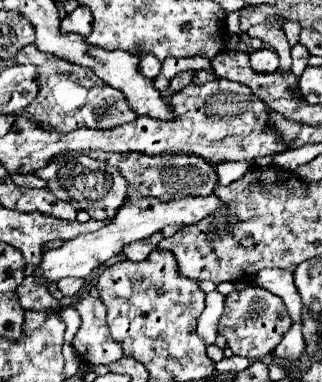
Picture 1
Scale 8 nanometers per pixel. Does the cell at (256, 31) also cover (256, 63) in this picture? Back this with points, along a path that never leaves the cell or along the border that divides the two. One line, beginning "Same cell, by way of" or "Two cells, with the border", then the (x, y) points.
Two cells, with the border (266, 47), (273, 49), (279, 55), (280, 62), (277, 71)

